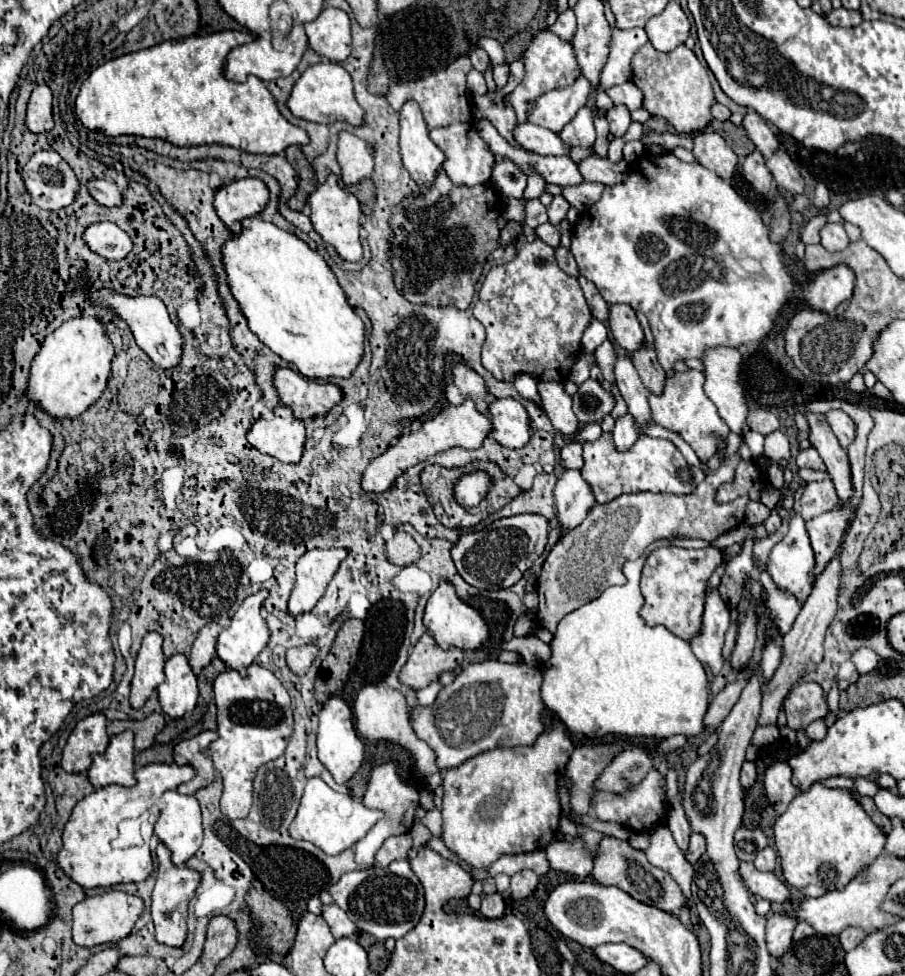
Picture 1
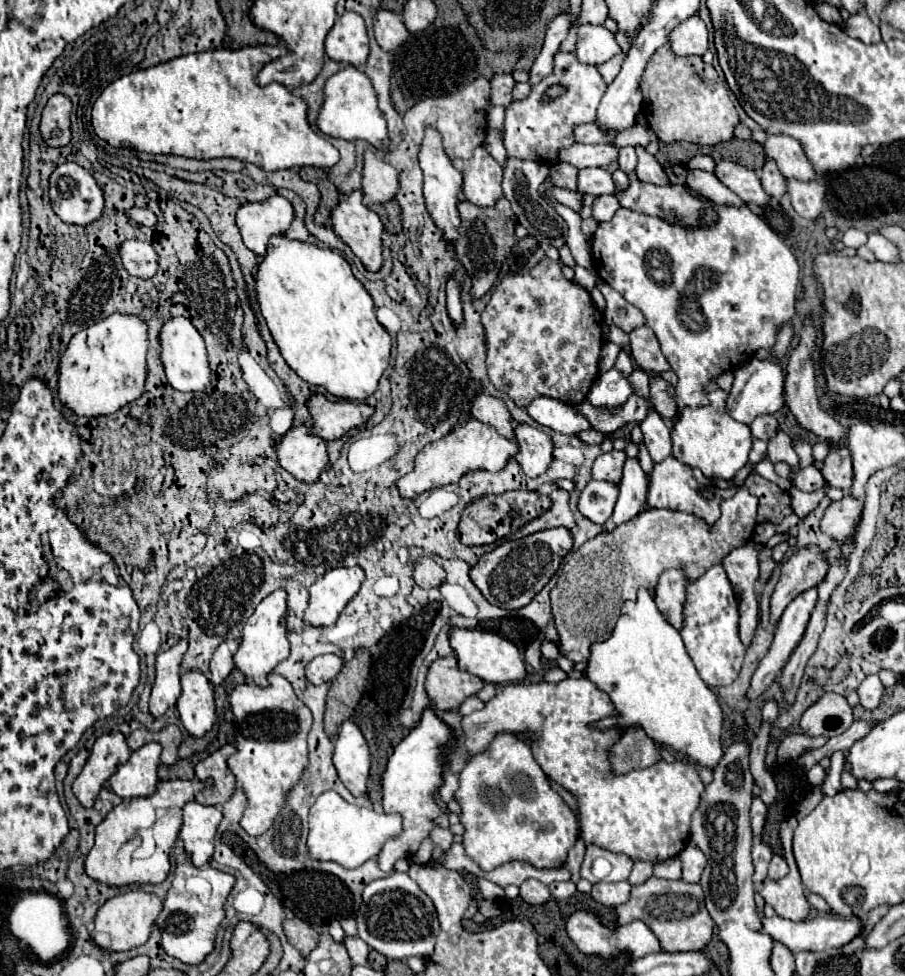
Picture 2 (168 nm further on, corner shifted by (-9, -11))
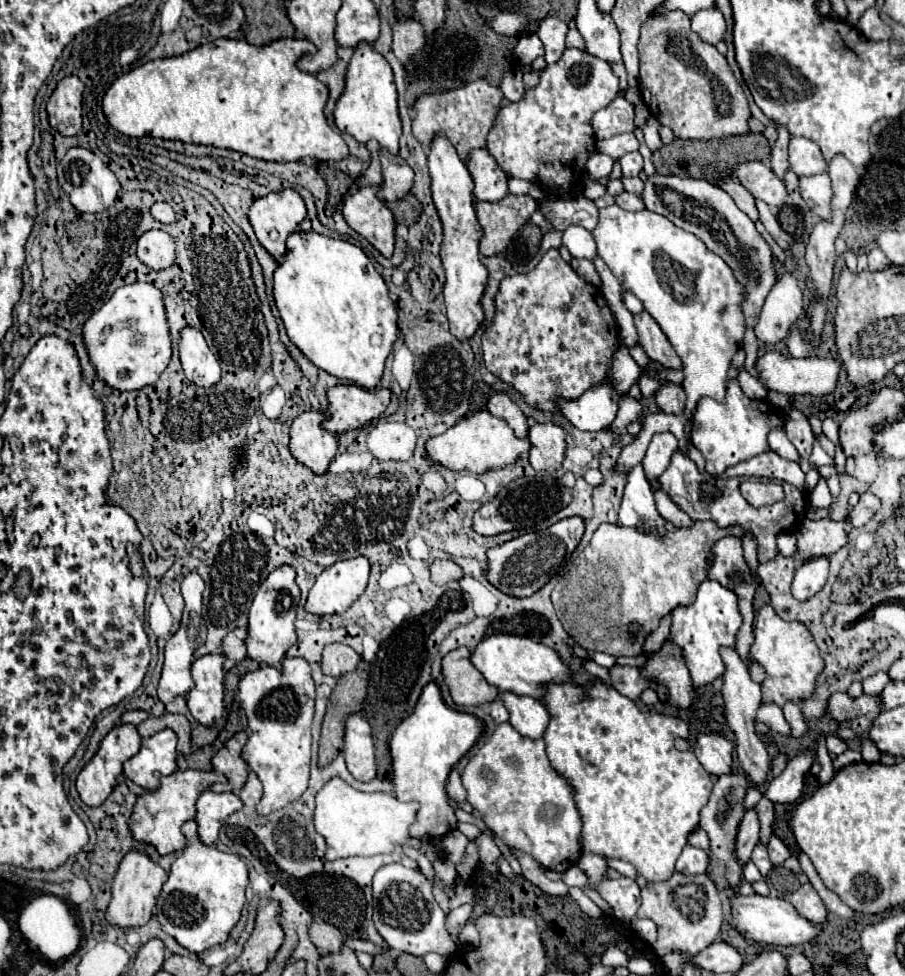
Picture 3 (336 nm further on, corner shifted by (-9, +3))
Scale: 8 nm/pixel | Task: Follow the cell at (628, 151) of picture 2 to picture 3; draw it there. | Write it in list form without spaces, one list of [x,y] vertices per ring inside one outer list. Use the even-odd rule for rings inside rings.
[[[635,150],[635,152],[627,152],[623,158],[619,158],[621,168],[623,168],[623,176],[637,176],[643,170],[643,156]]]

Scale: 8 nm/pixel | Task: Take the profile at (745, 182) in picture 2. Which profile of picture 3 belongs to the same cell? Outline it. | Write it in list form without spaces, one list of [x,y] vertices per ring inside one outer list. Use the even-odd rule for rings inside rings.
[[[741,162],[735,166],[737,180],[753,194],[753,198],[763,200],[769,206],[781,208],[787,198],[785,184],[771,168],[763,162]]]

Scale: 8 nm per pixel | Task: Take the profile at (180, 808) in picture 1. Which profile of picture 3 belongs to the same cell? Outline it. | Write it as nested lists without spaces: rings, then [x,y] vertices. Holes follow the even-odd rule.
[[[211,790],[201,792],[197,798],[197,814],[195,814],[201,842],[205,846],[213,846],[223,820],[239,808],[241,800],[231,792],[225,794],[215,794]]]

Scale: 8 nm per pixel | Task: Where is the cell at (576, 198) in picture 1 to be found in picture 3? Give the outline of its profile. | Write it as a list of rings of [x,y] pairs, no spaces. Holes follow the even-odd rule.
[[[621,192],[621,194],[613,196],[613,198],[615,198],[615,204],[621,206],[621,208],[625,208],[625,210],[637,212],[637,210],[643,210],[643,208],[645,208],[645,206],[641,204],[641,198],[635,196],[635,194],[629,194],[629,192]]]

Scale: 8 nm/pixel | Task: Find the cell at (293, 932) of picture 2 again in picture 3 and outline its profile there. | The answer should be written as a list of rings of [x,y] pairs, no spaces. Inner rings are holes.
[[[315,920],[309,924],[309,938],[323,954],[339,952],[339,948],[343,946],[341,932],[323,920]]]

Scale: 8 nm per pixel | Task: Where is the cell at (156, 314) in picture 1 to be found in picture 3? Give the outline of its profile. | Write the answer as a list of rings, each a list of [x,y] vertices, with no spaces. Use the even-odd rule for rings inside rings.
[[[185,326],[179,332],[179,360],[185,376],[197,386],[213,386],[221,378],[215,354],[209,350],[199,328]]]

